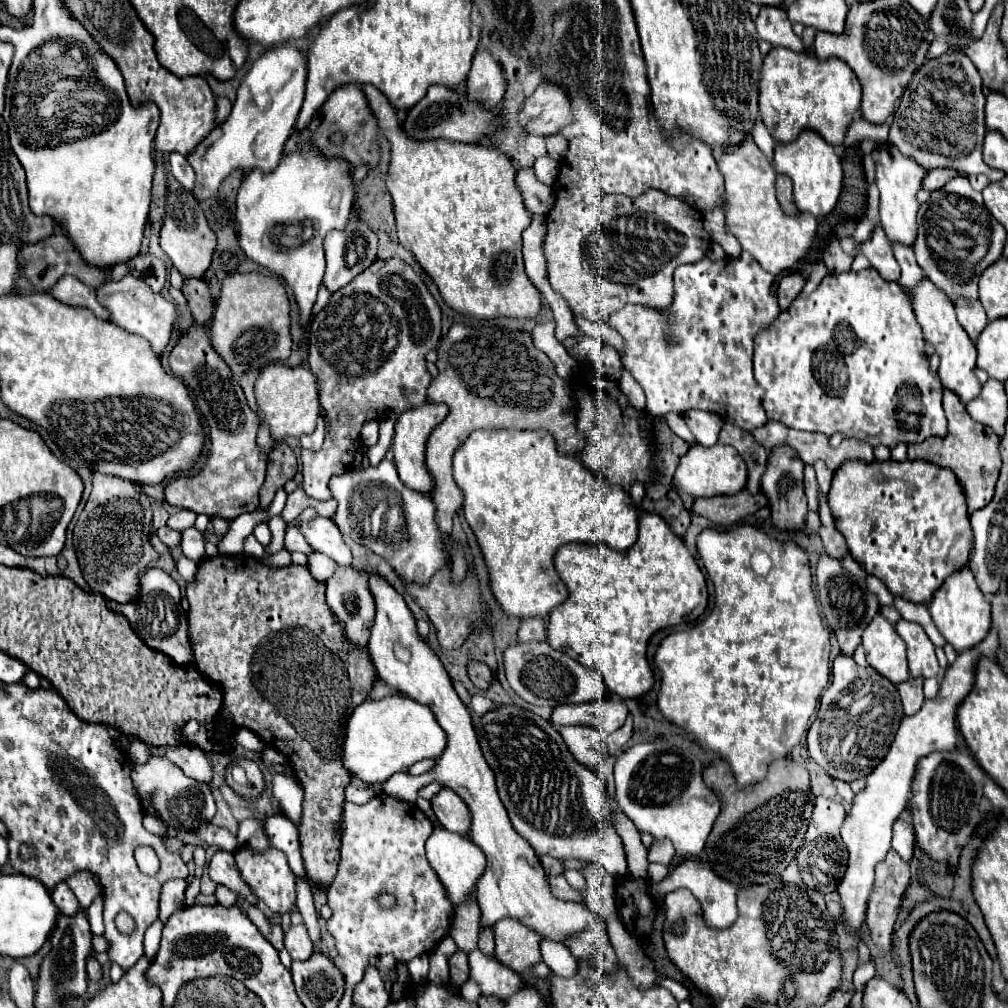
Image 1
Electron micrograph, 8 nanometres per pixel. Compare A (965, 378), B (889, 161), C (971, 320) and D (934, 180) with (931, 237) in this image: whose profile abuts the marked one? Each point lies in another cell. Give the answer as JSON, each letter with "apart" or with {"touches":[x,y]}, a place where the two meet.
{"A":{"touches":[939,289]},"B":{"touches":[917,224]},"C":{"touches":[966,300]},"D":{"touches":[947,183]}}

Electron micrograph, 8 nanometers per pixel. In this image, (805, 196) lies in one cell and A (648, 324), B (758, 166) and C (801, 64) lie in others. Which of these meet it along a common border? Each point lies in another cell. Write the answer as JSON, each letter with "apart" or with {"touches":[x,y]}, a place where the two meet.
{"A":"apart","B":{"touches":[763,154]},"C":{"touches":[798,136]}}

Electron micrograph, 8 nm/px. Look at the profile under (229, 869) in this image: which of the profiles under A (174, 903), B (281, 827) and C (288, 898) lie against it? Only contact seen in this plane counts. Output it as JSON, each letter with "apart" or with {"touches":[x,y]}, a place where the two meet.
{"A":"apart","B":"apart","C":{"touches":[244,879]}}

